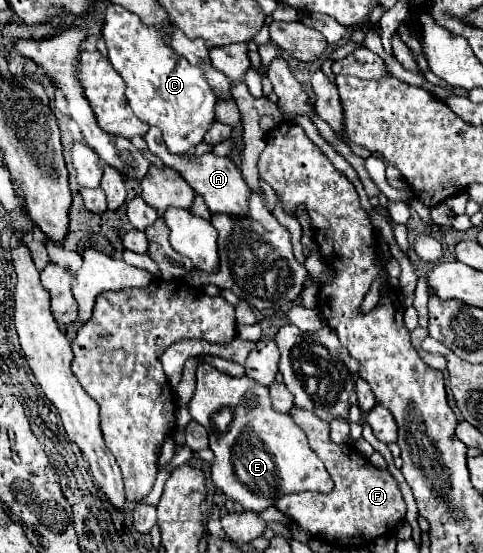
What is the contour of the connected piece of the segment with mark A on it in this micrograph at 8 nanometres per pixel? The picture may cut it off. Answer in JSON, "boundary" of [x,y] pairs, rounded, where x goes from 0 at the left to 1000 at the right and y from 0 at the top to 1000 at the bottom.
{"boundary":[[[308,231],[308,239],[296,246],[304,257],[308,275],[317,275],[321,282],[329,282],[346,300],[362,304],[383,325],[387,333],[424,358],[424,369],[433,376],[437,387],[482,387],[482,391],[511,391],[516,383],[516,354],[520,344],[507,333],[499,307],[470,286],[470,282],[445,282],[437,275],[395,289],[391,282],[358,282],[346,275],[342,264],[333,264],[333,235],[329,231]]]}

